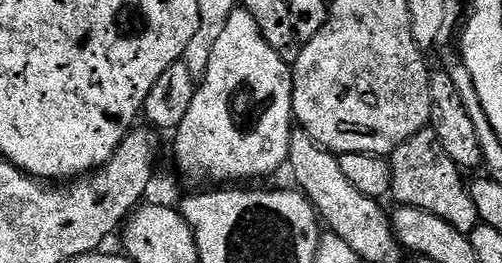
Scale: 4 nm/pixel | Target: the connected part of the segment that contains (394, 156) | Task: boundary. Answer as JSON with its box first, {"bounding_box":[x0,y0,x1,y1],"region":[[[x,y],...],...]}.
{"bounding_box":[390,129,480,236],"region":[[[430,129],[414,133],[402,145],[398,145],[390,156],[392,165],[391,198],[396,198],[399,205],[414,205],[418,209],[426,209],[426,213],[434,213],[434,217],[442,217],[454,229],[463,235],[471,236],[472,231],[480,223],[480,214],[472,200],[469,184],[464,183],[461,164],[446,157],[446,149],[442,149],[442,141]]]}

